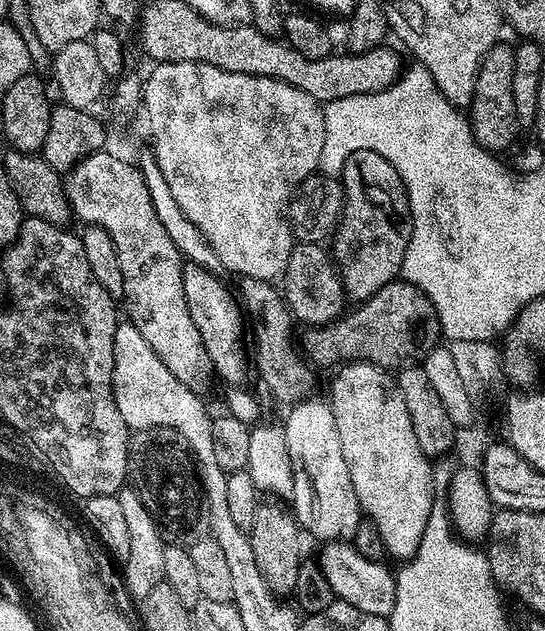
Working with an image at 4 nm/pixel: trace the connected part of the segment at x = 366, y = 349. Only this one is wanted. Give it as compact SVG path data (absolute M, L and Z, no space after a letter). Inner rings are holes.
M395 278L361 301L354 313L343 314L319 328L307 327L300 352L319 369L347 362L374 364L387 370L417 361L440 344L440 329L432 302L414 284Z

